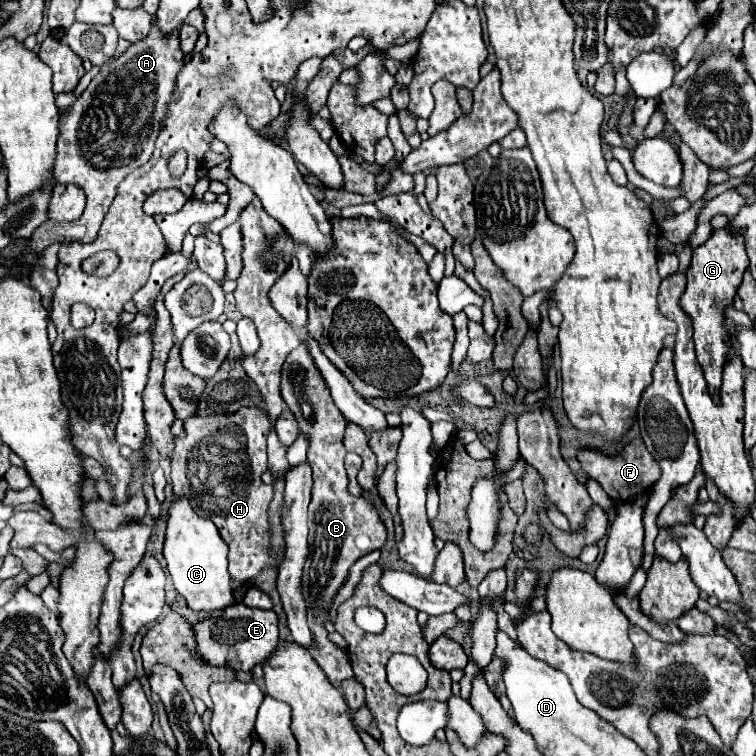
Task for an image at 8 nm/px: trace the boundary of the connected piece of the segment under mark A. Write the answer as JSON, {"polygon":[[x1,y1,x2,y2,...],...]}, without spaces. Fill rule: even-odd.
{"polygon":[[152,22,152,30,146,38,130,44,122,56,100,68,90,86,74,104,70,104,70,112,60,110,60,138,54,176,58,184,79,184,88,196,80,222,56,224,46,220,34,232,30,240,30,248,34,252,42,252,46,246,60,240,92,242,98,236,102,218,114,200,116,186,128,172,132,172,132,168,146,164,154,150,160,120,166,116,166,104,172,98,182,58,184,54,178,48,178,32,160,36,158,26]]}

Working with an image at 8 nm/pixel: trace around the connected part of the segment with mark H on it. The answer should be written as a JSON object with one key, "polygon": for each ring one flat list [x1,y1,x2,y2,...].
{"polygon":[[256,406,240,408,236,414,230,414,230,420,232,420,232,416,234,416,234,420,238,420,238,424,234,422,234,426,230,426,230,432,236,434,236,438,238,438,238,446,228,446,228,448,230,448,230,450,240,450,240,452,226,452,226,414,224,414,224,416,208,416,208,418,196,418,196,416,190,416,188,420,184,420,184,432,186,432,186,436,182,436,182,438,174,438,174,452,172,452,172,458,170,458,170,464,172,464,172,474,170,474,170,476,172,476,172,484,174,484,174,494,178,494,178,496,186,496,186,498,190,500,190,504,192,504,198,512,208,512,210,518,212,518,212,522,214,522,216,528,220,530,222,540,224,540,224,542,228,544,228,548,230,548,230,552,228,552,228,572,230,572,230,578,232,578,234,582,246,582,246,580,254,578,262,568,272,568,272,566,276,564,276,562,272,560,272,556,268,554,268,552,270,552,268,504,270,504,270,500,272,500,272,486,266,486,266,484,260,480,262,472,266,470,266,432,268,432,270,424,268,424,268,418,262,414,262,410,256,408]]}

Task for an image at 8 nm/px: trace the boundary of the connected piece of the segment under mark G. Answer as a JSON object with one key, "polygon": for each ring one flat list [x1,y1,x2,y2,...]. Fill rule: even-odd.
{"polygon":[[726,226,722,230,712,232,710,240,706,240,706,244,702,244,694,250,690,268,686,272,688,286,686,286,686,292,682,294,682,308,690,314,690,318,694,322,696,356,704,370,710,392,714,392,714,394,718,392,720,382,722,382,722,366,724,366,726,354,728,354,726,336,730,334,726,328,722,304,732,302,746,268,748,268,748,254,746,254,744,240,742,240,742,236,738,236,738,232,730,232,730,226],[720,298,724,300,722,304,720,304]]}

